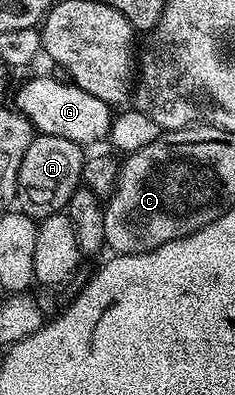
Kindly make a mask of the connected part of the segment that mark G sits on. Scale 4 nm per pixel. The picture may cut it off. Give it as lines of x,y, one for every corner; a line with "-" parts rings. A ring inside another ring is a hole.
29,78
17,90
17,113
28,118
37,134
63,136
78,144
97,142
106,137
111,121
111,106
96,99
83,88
68,84
64,86
53,78

